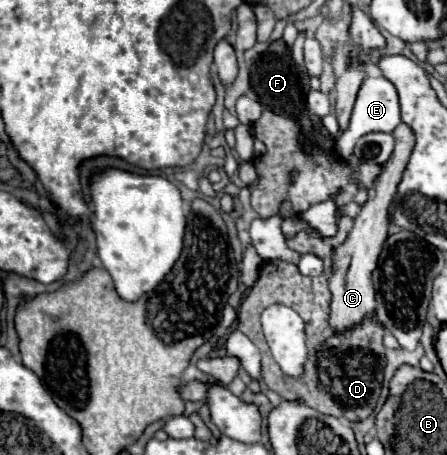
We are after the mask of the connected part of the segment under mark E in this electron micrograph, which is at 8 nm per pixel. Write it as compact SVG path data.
M376 76L376 78L366 78L358 90L358 98L350 116L350 124L348 128L336 138L334 142L334 150L338 152L338 156L342 156L344 160L352 154L354 144L360 136L368 134L368 132L392 132L398 124L400 124L400 104L398 104L398 92L394 88L394 84L390 80L386 80L384 76Z

